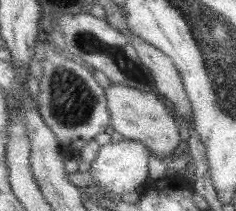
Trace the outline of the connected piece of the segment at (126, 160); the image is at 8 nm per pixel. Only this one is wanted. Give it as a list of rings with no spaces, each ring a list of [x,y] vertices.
[[[126,138],[116,144],[102,145],[96,159],[91,163],[89,172],[96,180],[99,190],[118,195],[136,192],[135,190],[149,179],[149,151],[151,150],[143,143]]]

